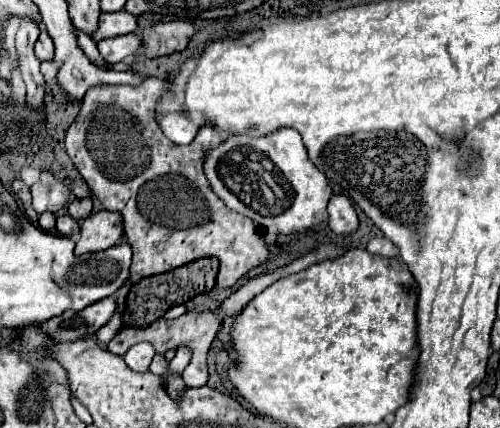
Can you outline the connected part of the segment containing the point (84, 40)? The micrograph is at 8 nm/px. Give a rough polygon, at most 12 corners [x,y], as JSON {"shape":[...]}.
{"shape":[[76,29],[78,46],[89,60],[102,69],[108,63],[100,55],[96,43]]}

